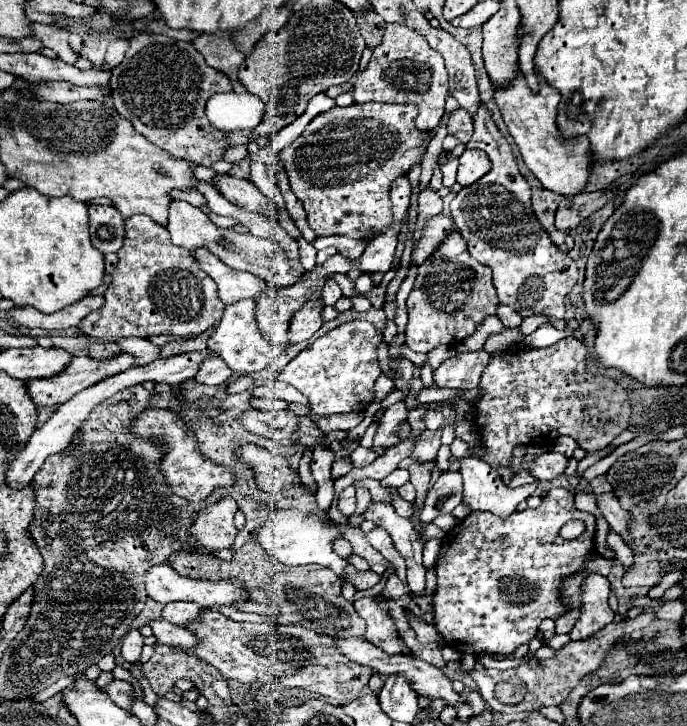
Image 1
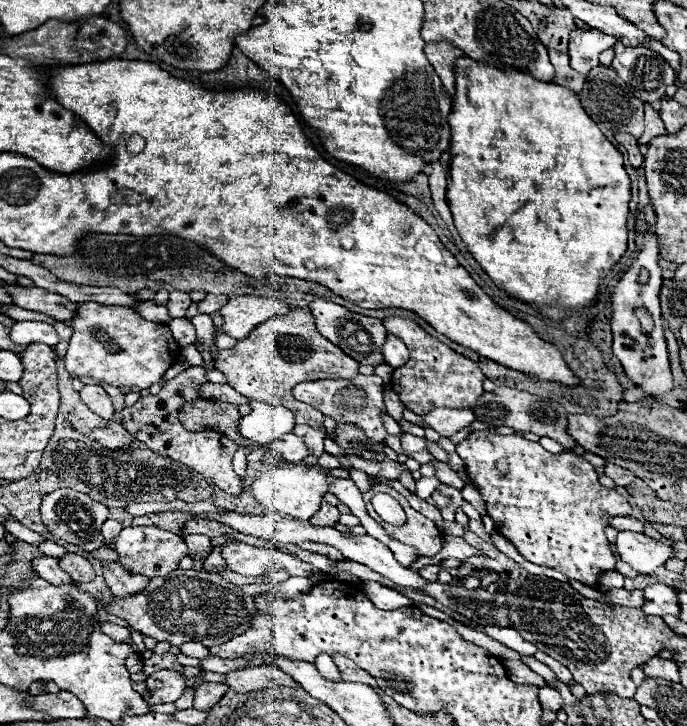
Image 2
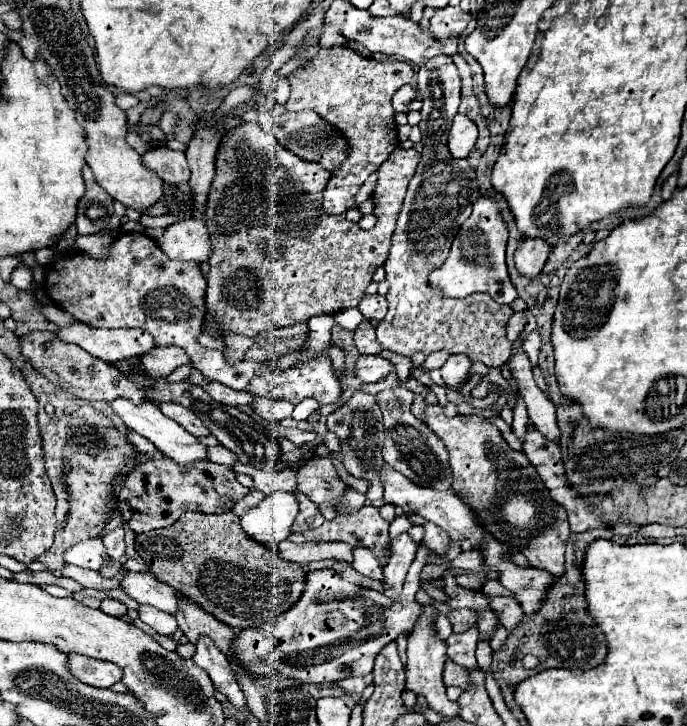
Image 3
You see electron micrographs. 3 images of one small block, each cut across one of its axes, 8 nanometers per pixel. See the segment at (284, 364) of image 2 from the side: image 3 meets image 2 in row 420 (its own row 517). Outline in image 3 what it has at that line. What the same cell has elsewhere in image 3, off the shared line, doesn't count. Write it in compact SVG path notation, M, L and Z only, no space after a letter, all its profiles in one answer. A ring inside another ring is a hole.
M300 492L296 496L298 496L298 502L300 502L300 512L298 512L298 516L296 516L294 524L292 524L292 532L306 532L306 530L322 526L324 516L320 514L318 506Z

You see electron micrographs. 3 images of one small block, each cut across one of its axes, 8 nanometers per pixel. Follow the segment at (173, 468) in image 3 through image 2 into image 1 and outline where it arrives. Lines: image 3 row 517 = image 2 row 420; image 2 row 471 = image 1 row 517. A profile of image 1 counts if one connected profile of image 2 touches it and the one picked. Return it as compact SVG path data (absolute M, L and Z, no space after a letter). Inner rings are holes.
M224 496L218 502L200 510L188 532L210 552L230 548L238 532L234 526L236 510L238 504L230 496Z

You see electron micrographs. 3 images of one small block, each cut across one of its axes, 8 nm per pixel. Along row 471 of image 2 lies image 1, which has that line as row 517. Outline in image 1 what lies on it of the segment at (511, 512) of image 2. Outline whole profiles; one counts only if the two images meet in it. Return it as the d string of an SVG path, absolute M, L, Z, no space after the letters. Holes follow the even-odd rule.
M564 488L550 490L538 508L516 510L506 520L500 520L492 512L470 512L442 538L434 566L438 586L432 594L432 614L438 634L452 650L462 654L510 654L520 644L528 644L536 636L540 620L564 614L566 608L558 600L558 586L564 576L584 568L584 558L594 550L594 530L594 514L576 510L572 492ZM568 520L582 520L586 532L576 540L560 538L558 532ZM500 536L508 538L508 546L496 542Z

